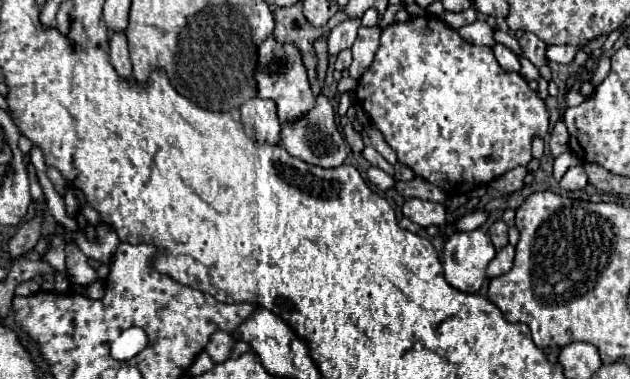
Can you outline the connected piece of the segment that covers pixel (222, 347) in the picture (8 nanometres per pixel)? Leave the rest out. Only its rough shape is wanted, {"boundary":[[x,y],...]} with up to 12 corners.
{"boundary":[[216,331],[206,345],[214,363],[230,357],[236,337]]}

